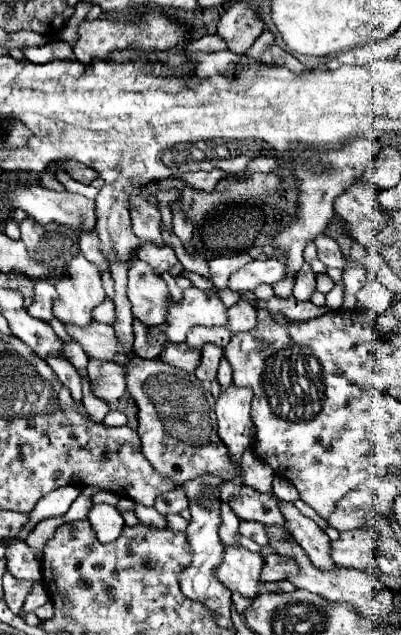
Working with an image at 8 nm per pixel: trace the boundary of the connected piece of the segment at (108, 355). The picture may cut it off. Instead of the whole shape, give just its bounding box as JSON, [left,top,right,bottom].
[63,322,127,364]

